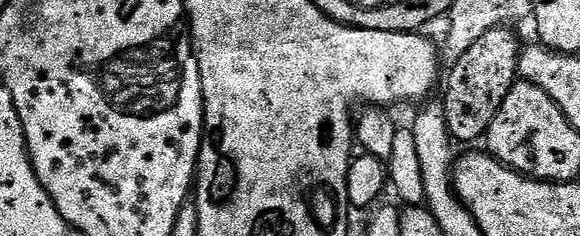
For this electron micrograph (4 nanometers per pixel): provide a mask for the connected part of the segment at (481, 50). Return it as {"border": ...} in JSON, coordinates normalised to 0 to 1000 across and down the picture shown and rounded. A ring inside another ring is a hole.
{"border":[[[874,106],[859,114],[857,123],[843,123],[843,140],[836,140],[836,157],[828,157],[809,203],[809,225],[802,225],[802,242],[795,242],[795,258],[776,271],[772,301],[778,305],[772,318],[769,305],[767,318],[771,373],[764,386],[760,466],[771,517],[771,559],[778,568],[779,593],[791,602],[793,589],[798,606],[812,606],[817,589],[831,593],[838,576],[850,496],[857,496],[857,479],[864,462],[864,445],[871,428],[878,377],[891,343],[898,178],[895,182],[893,157],[881,131],[886,127]]]}

